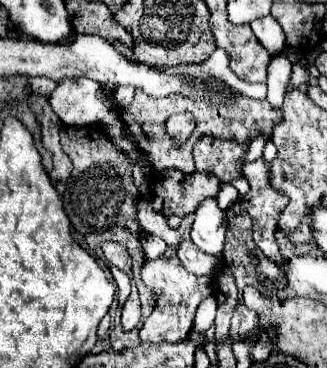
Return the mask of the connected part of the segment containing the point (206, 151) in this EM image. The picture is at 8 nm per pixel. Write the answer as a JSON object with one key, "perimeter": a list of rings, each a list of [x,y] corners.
{"perimeter":[[[204,135],[194,145],[192,155],[198,171],[210,171],[216,177],[220,177],[220,181],[228,183],[244,177],[242,175],[244,163],[240,159],[244,157],[246,151],[248,145],[236,145],[236,141],[224,141]]]}

